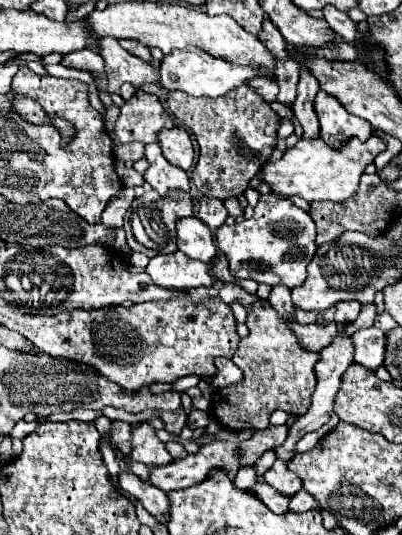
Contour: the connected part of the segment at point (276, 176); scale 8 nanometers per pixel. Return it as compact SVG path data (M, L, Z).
M371 136L367 142L361 142L359 138L347 140L347 144L341 144L339 148L331 148L323 138L315 140L299 140L293 148L289 148L281 160L267 162L263 166L263 180L271 184L273 192L279 194L299 194L307 202L313 200L331 200L331 202L343 202L351 198L357 192L359 178L367 164L375 160L379 152L385 150L385 140L379 136Z

